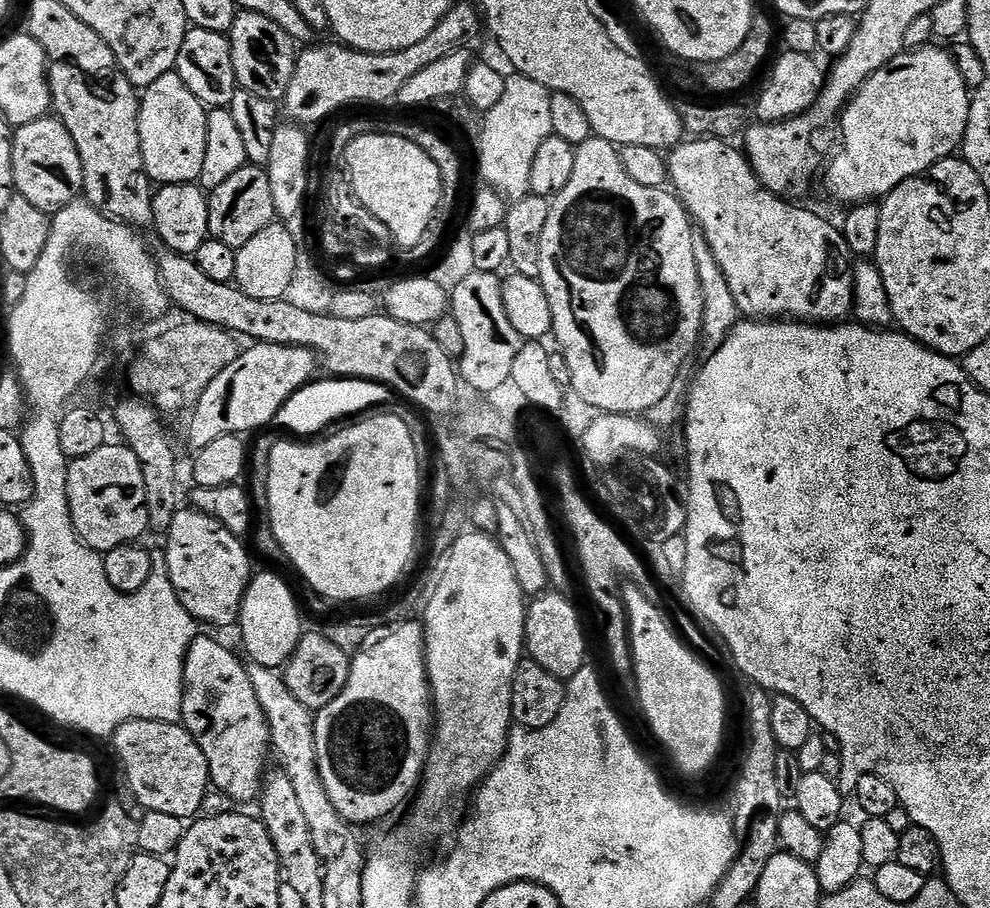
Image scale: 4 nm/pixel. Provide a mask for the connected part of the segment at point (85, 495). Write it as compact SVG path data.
M105 442L94 454L71 461L68 466L68 505L72 521L84 543L101 554L114 550L114 546L131 544L141 539L143 532L149 531L146 510L146 478L142 478L142 466L132 449L123 443Z

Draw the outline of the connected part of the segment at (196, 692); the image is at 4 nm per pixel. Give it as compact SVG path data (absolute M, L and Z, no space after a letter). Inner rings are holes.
M204 634L197 635L196 641L188 648L184 659L184 719L185 728L198 742L202 754L206 754L208 779L211 787L232 800L255 801L266 775L264 759L270 756L270 730L262 706L258 706L258 697L254 695L254 686L250 686L250 676L245 661L235 656L224 644Z

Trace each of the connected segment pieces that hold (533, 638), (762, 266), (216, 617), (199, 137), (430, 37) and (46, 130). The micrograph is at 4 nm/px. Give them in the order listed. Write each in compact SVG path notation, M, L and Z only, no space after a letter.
M549 590L527 605L524 643L530 659L559 680L567 682L574 674L578 674L578 670L586 667L587 660L584 659L588 656L588 640L584 637L584 624L575 606L559 591Z
M688 138L667 153L671 191L684 204L699 235L704 236L718 262L739 315L765 322L787 318L817 326L835 326L849 319L852 311L852 266L854 256L848 250L841 229L823 220L808 208L799 208L791 199L771 192L748 163L739 147L723 140Z
M191 506L181 507L174 514L174 522L166 529L166 536L168 548L165 547L163 553L178 602L182 602L185 610L201 625L213 624L216 628L228 628L232 624L233 627L239 621L240 607L248 589L248 582L254 575L252 560L244 549L245 541L230 534L230 530L226 530L222 522L218 522L210 514Z
M175 70L162 74L158 82L151 84L149 88L143 89L140 101L140 141L142 142L142 158L144 159L144 170L148 173L148 179L157 185L165 184L191 184L199 181L202 174L202 162L206 158L206 122L208 112L203 102L194 98L182 82L182 78Z
M453 3L440 19L438 26L414 46L397 52L359 52L339 42L320 44L317 48L308 46L296 57L294 78L282 101L282 108L288 111L287 119L300 126L316 124L327 116L335 114L347 104L392 104L398 90L414 78L414 74L426 70L426 66L469 47L468 43L482 32L482 17L475 3Z
M59 118L35 120L15 129L12 157L17 193L38 206L38 210L49 214L58 213L75 202L84 191L82 158L78 158L78 146L74 146L70 130L66 130Z

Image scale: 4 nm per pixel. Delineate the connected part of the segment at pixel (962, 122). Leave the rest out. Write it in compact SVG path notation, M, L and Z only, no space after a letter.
M925 46L915 50L905 50L896 56L886 66L882 66L882 70L878 70L873 76L866 81L861 88L858 89L855 96L844 105L844 111L838 117L840 123L840 136L844 139L844 149L833 158L828 164L828 173L824 176L824 188L837 200L845 206L853 206L866 204L869 202L879 201L881 198L888 196L898 187L903 180L909 180L911 176L920 176L927 168L933 168L939 160L947 160L953 155L952 152L961 147L964 143L964 135L966 134L966 126L968 125L968 111L972 105L970 99L970 89L966 86L966 82L962 82L962 74L958 74L958 66L954 62L951 51L936 48L937 46Z

